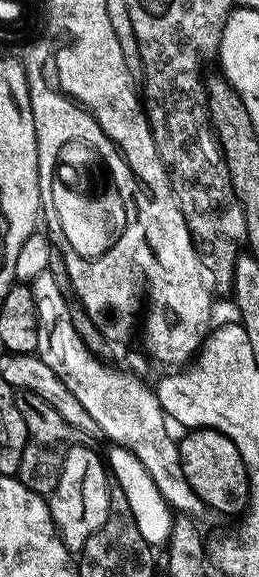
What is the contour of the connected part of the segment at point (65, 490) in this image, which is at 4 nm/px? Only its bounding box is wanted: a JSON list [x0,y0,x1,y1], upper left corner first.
[48,442,111,554]

